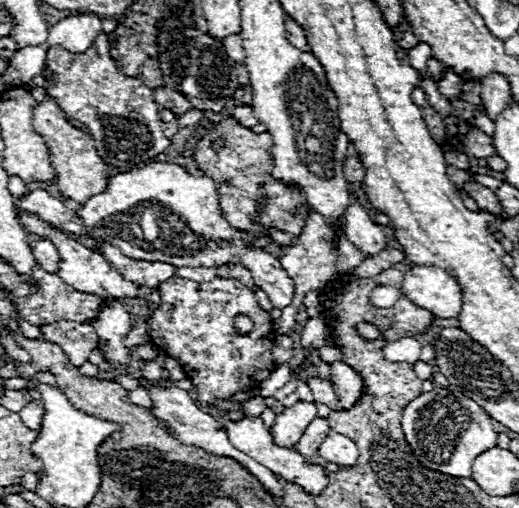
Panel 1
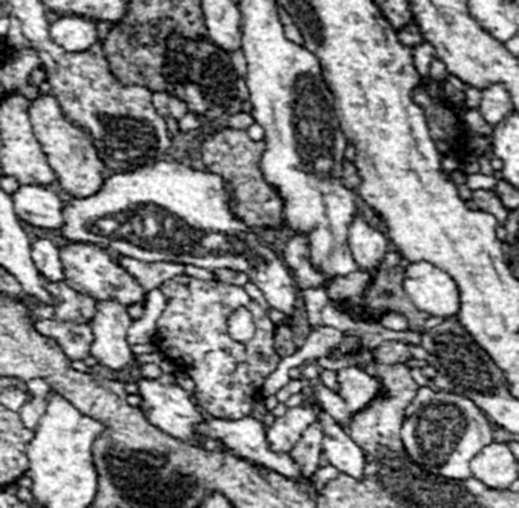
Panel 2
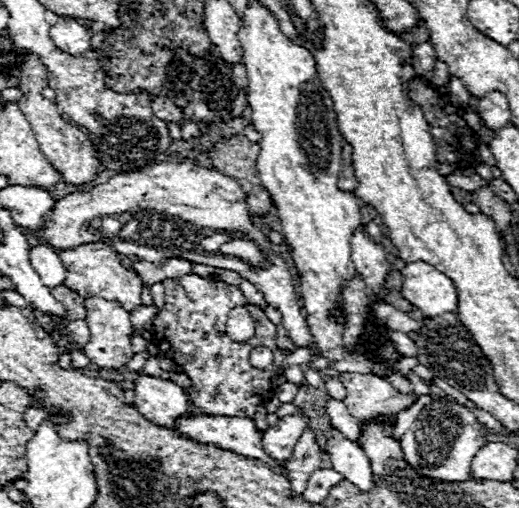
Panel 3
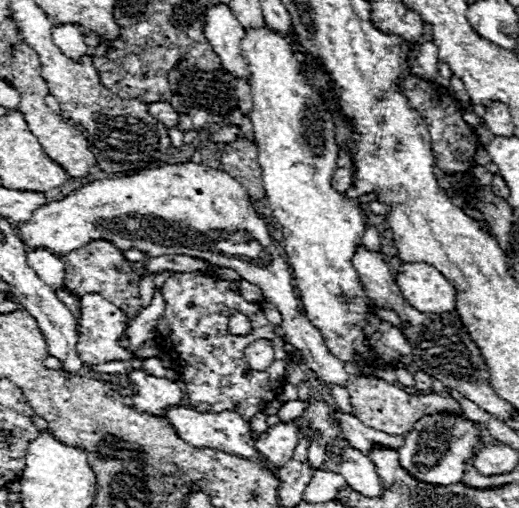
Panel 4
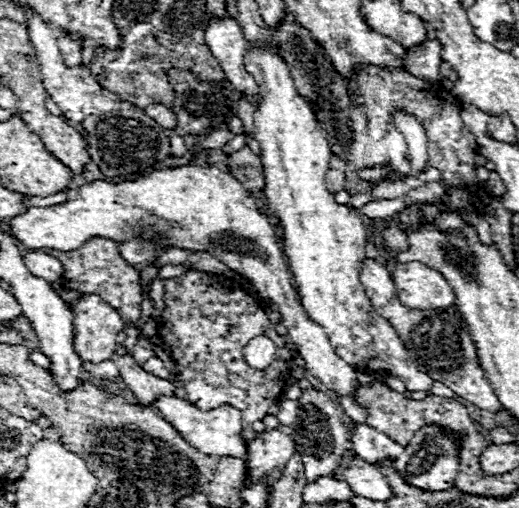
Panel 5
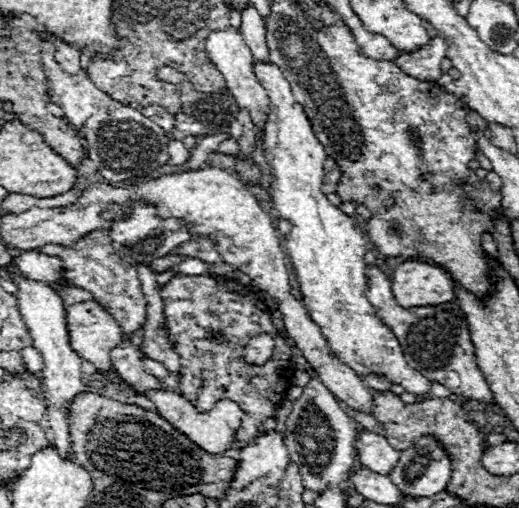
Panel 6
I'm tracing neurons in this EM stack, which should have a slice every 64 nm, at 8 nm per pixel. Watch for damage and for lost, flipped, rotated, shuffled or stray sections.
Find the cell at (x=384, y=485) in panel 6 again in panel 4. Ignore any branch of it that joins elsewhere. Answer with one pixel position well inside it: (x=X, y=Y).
(x=359, y=470)

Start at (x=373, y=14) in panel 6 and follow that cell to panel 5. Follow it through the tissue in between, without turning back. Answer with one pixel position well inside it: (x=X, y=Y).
(x=383, y=11)

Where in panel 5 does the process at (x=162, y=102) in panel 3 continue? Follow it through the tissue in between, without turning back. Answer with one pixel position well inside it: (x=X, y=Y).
(x=164, y=116)

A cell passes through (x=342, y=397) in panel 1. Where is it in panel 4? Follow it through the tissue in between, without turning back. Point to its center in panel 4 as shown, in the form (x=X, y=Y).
(x=380, y=405)

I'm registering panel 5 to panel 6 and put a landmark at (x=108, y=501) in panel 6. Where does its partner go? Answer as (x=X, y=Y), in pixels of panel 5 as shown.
(x=108, y=501)

